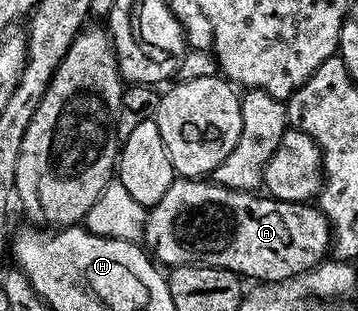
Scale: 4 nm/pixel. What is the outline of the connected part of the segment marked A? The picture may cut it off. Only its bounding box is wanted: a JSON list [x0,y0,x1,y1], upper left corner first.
[143,177,331,283]

